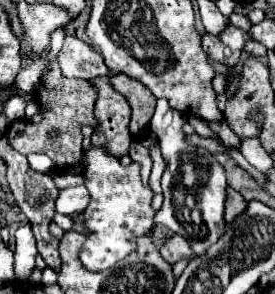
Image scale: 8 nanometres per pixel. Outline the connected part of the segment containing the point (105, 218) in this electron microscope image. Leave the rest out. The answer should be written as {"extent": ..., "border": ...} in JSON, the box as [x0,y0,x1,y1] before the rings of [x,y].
{"extent":[81,147,153,271],"border":[[[89,147],[87,151],[87,167],[85,167],[85,187],[91,193],[91,203],[83,213],[83,223],[89,227],[89,237],[81,247],[81,263],[89,271],[103,271],[121,261],[129,251],[133,251],[133,239],[139,235],[147,235],[153,229],[153,207],[151,197],[153,191],[141,185],[139,167],[131,163],[123,167],[119,159],[105,153],[105,149]]]}

